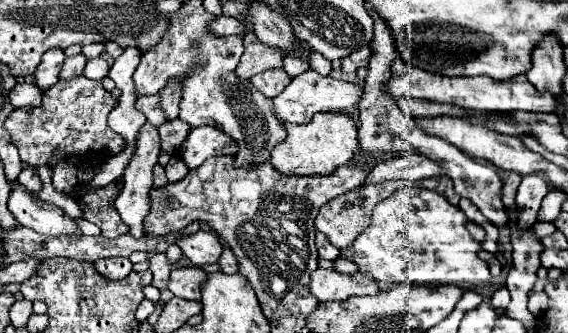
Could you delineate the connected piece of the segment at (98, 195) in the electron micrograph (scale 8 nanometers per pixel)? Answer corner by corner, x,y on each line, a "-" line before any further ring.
111,183
105,189
97,189
93,193
77,197
77,203
83,209
85,219
95,223
109,239
115,239
127,233
127,225
121,221
119,213
111,205
111,201
115,201
117,195
119,195
119,185

